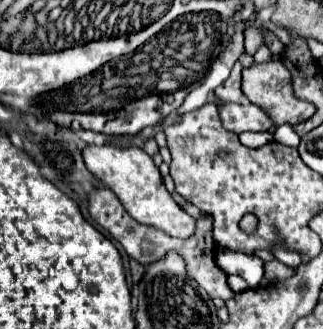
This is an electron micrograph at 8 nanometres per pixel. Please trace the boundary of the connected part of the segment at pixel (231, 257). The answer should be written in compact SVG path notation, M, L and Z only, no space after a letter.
M219 249L215 261L217 261L219 269L223 269L227 275L243 277L249 283L249 287L257 287L263 279L263 261L255 255Z

